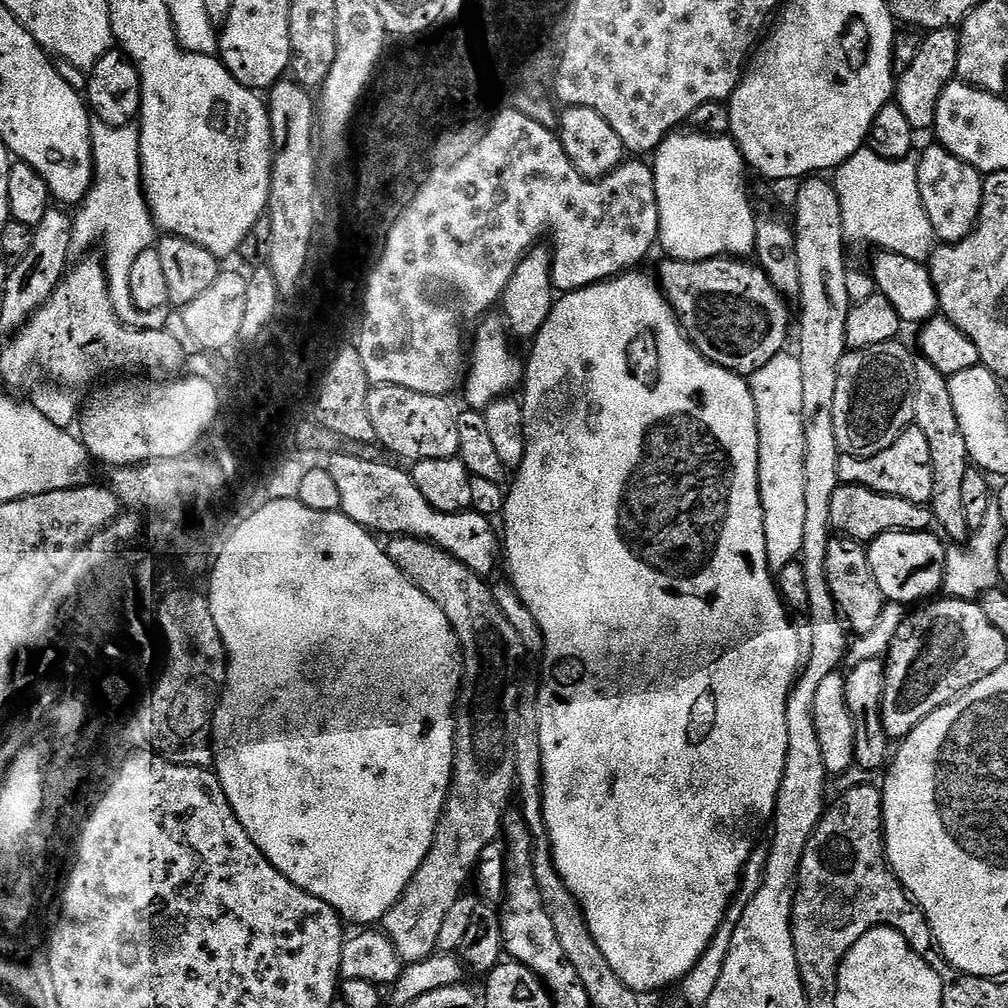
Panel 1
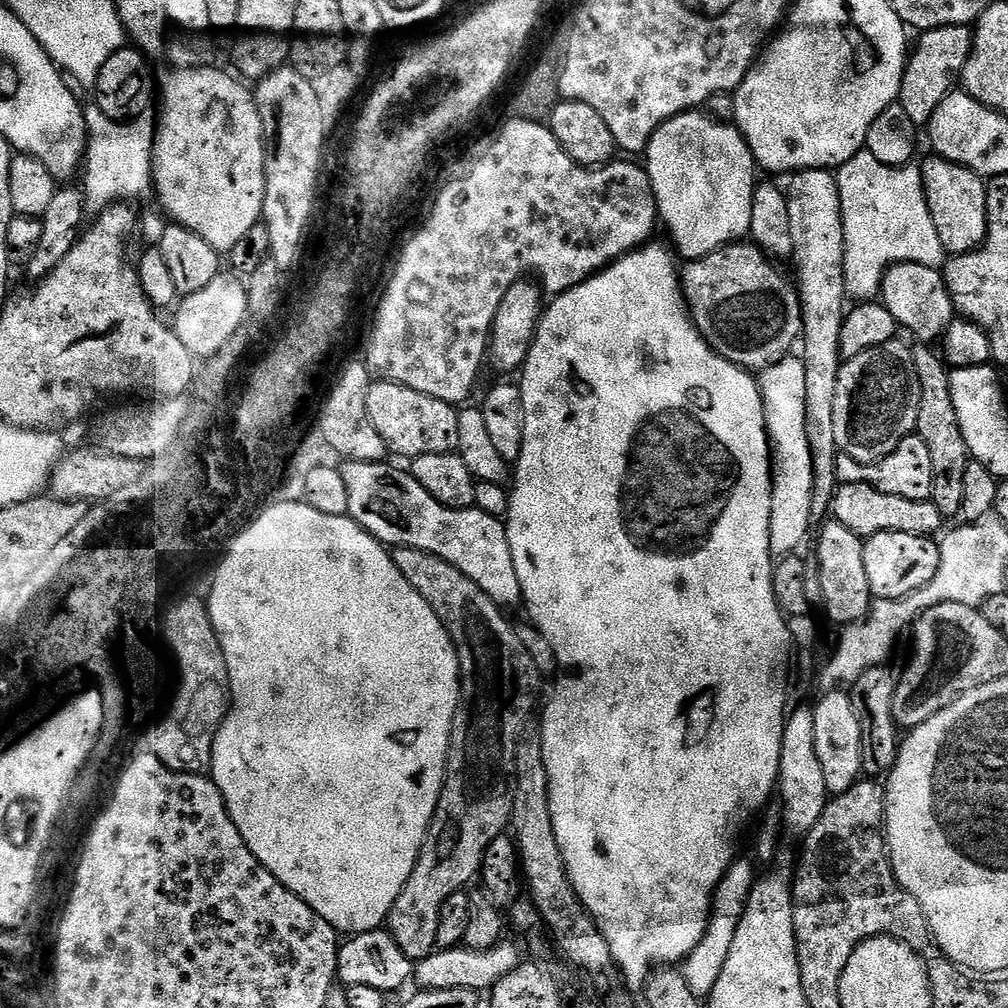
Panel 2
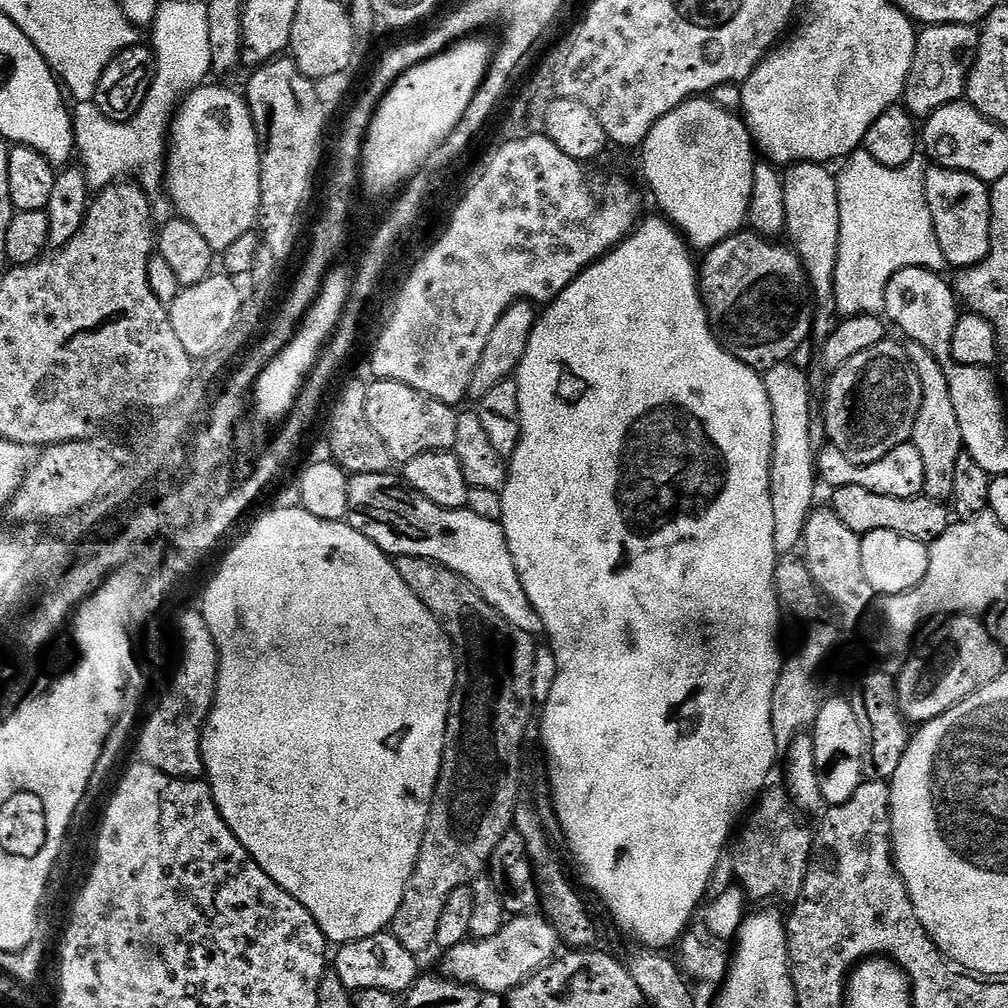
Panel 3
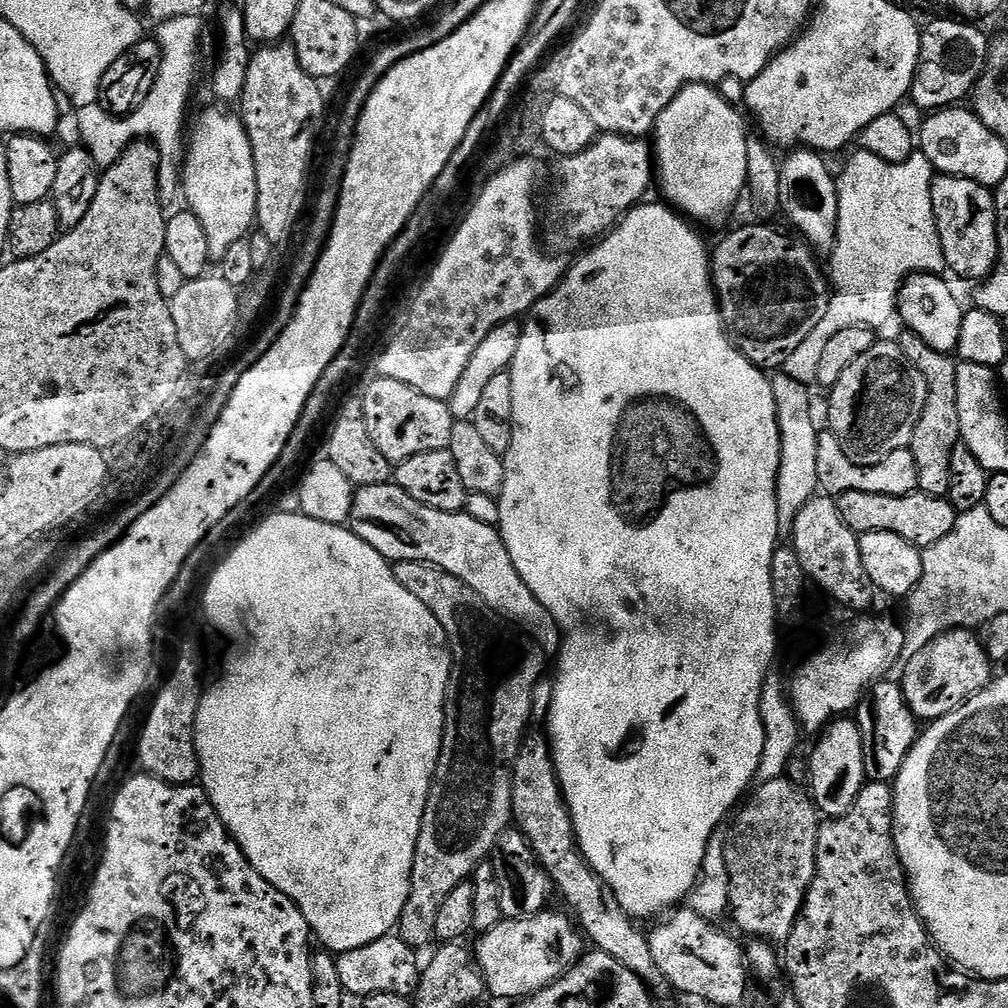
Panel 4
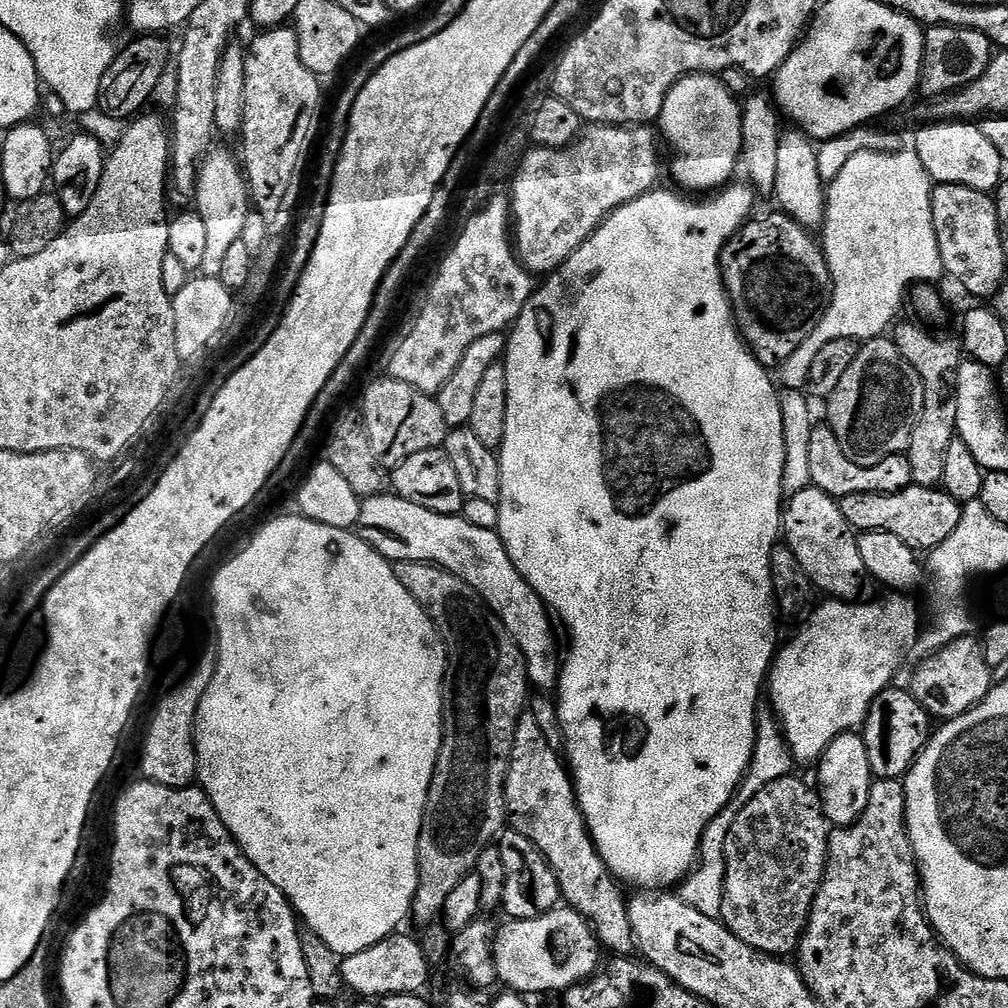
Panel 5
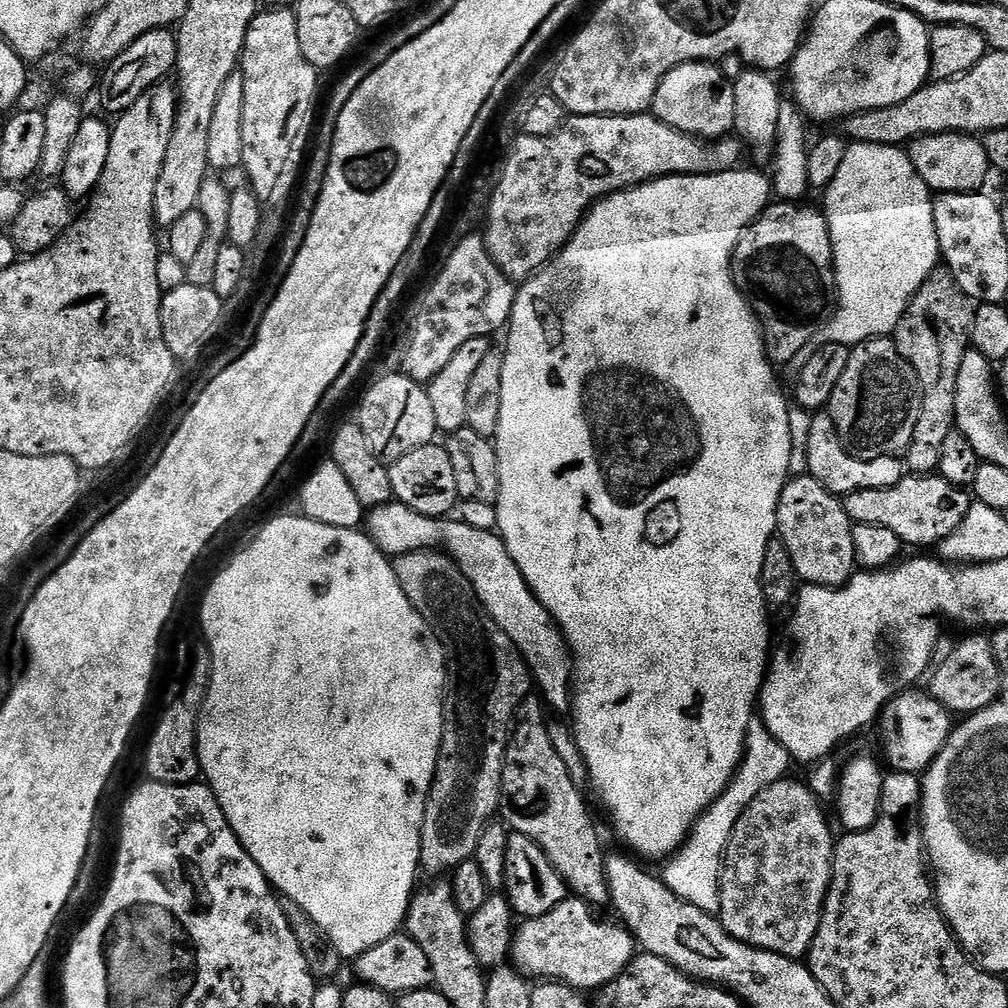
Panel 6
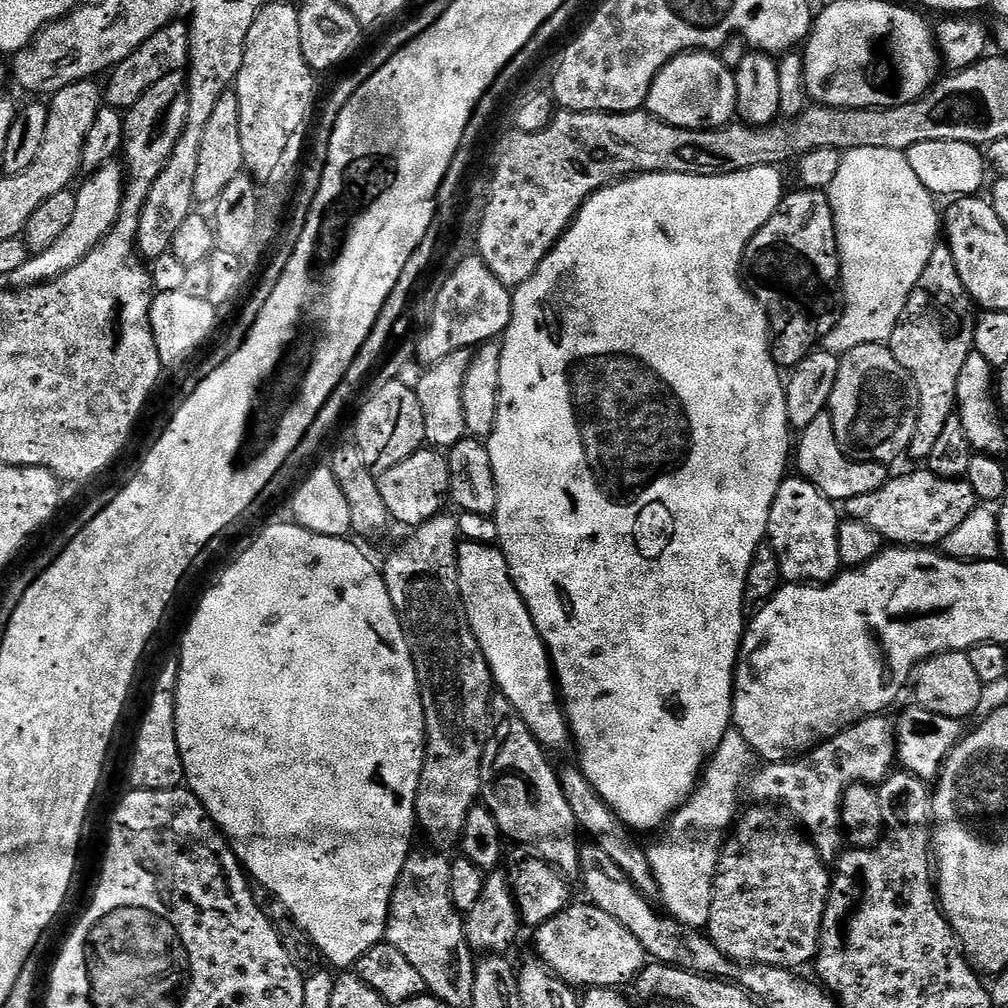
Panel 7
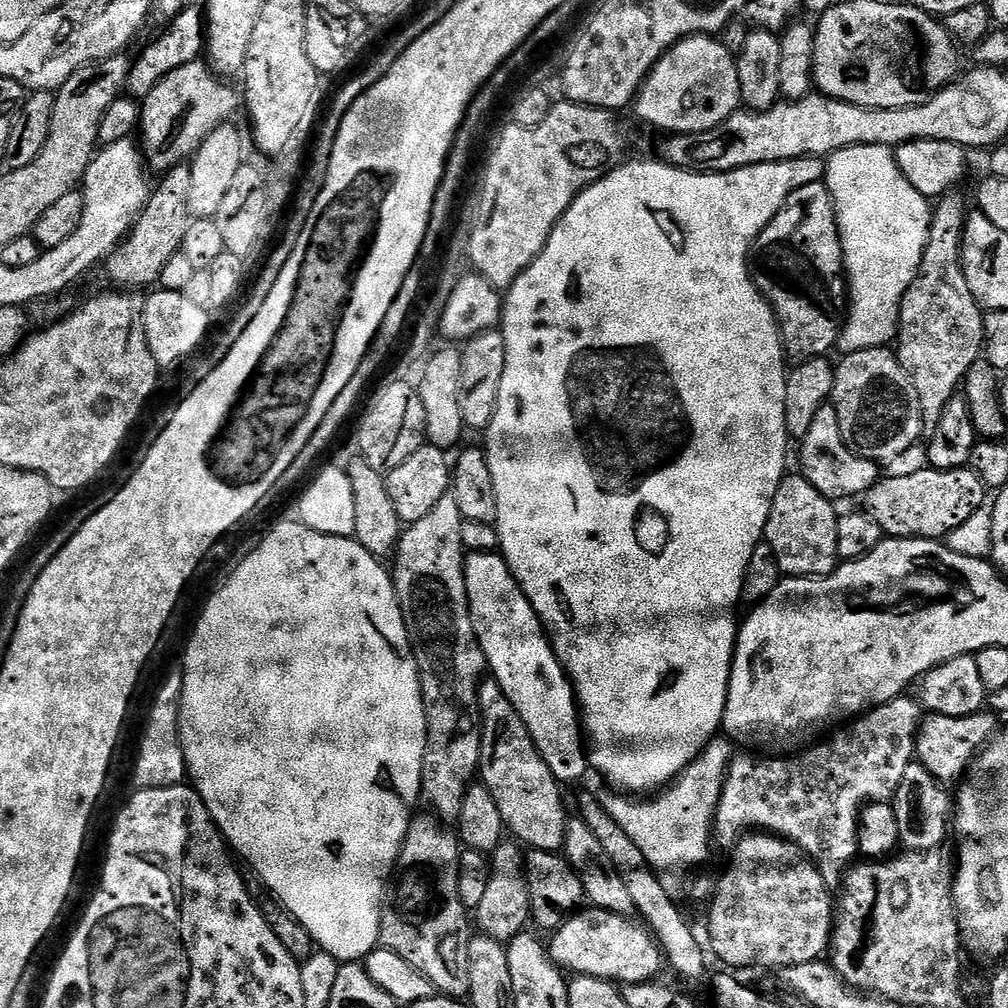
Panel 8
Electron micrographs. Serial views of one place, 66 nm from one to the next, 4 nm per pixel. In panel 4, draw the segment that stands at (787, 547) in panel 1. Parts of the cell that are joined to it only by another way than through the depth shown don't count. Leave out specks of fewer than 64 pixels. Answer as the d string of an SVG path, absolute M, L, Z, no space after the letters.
M783 374L771 377L774 406L780 427L780 469L776 475L778 526L781 533L791 533L798 510L806 506L818 492L818 427L812 417L812 396L809 385L794 382Z

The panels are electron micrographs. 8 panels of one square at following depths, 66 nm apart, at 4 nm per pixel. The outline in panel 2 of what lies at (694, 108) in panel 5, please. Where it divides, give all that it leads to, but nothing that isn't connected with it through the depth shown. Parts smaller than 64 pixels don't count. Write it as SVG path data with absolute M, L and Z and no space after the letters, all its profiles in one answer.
M704 110L683 112L657 129L644 152L644 158L651 185L654 186L657 213L663 225L665 222L668 226L683 259L700 259L749 235L758 165L744 136L733 123L717 120Z

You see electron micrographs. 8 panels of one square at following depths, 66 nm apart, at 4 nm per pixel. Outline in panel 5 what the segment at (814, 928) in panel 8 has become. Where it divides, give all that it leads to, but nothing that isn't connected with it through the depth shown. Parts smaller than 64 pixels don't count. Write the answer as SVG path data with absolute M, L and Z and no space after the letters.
M796 774L783 776L778 778L778 782L770 782L770 786L766 786L766 790L758 790L758 794L754 794L754 798L750 798L750 802L746 802L746 806L742 806L742 810L734 818L734 826L730 826L730 834L726 834L726 850L724 851L726 854L726 878L724 879L724 897L722 898L720 920L735 936L742 938L742 942L746 942L746 946L750 946L755 952L763 952L766 956L777 958L791 957L800 947L800 939L804 933L804 927L808 925L808 916L812 912L814 898L818 894L820 883L824 880L824 867L828 861L830 825L828 819L824 817L820 793L813 785L811 788L806 781L799 780L798 776Z

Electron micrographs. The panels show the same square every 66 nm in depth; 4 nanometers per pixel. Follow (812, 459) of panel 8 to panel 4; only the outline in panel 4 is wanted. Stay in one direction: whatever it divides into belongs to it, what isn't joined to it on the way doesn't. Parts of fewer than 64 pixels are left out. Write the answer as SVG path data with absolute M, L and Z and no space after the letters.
M821 431L818 435L818 488L821 493L827 494L833 498L841 496L844 492L850 490L862 490L866 494L886 494L887 496L905 496L918 489L918 465L914 463L914 454L911 447L902 450L894 450L894 454L882 458L882 462L878 462L874 466L858 466L852 464L850 458L846 458L846 454L838 446L838 442L834 438L834 434L830 431Z

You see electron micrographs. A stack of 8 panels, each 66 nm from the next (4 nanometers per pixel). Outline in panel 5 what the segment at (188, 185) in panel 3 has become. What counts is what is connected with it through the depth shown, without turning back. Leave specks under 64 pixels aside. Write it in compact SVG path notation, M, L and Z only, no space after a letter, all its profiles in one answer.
M226 149L209 151L204 157L200 165L200 176L196 179L194 208L206 226L205 267L210 270L209 273L216 274L229 247L240 240L242 226L246 226L250 211L250 193L241 161L237 157L235 160Z

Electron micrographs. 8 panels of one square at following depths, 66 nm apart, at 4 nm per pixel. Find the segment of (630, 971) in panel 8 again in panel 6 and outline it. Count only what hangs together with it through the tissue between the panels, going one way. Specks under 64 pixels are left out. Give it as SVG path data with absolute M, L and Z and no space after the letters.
M569 898L554 906L550 914L524 920L512 937L510 960L516 971L536 982L559 982L577 990L599 990L618 979L637 955L638 945L627 928L607 924L592 912L593 905Z

